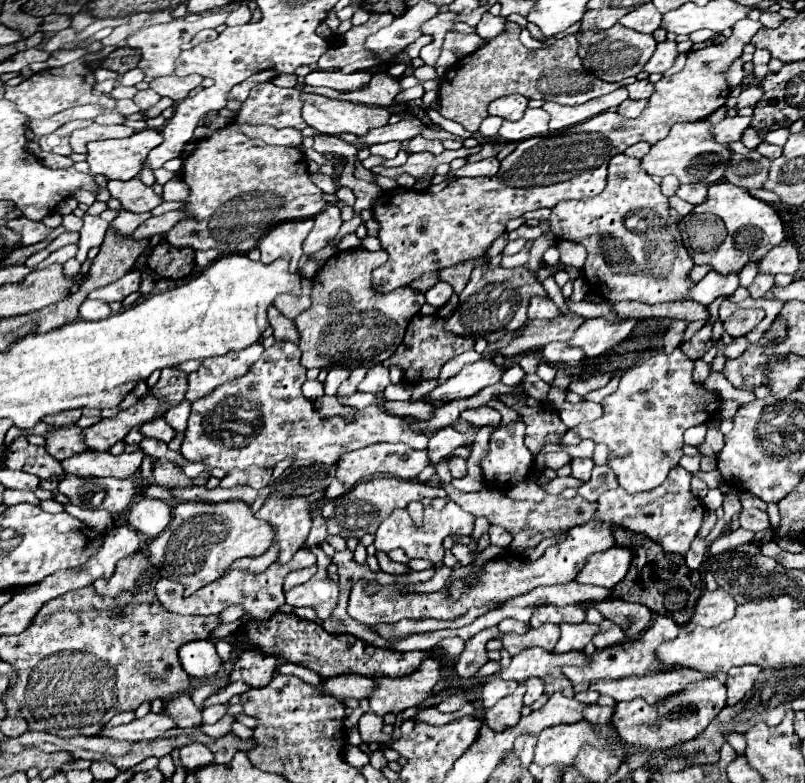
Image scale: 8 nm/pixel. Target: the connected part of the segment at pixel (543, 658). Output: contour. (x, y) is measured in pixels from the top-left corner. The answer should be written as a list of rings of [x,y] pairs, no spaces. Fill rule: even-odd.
[[[528,648],[512,658],[512,664],[502,670],[498,676],[504,680],[526,680],[530,676],[538,676],[546,684],[546,696],[552,696],[554,692],[562,692],[566,696],[574,696],[572,682],[562,674],[562,666],[586,666],[590,662],[590,656],[584,652],[568,652],[568,654],[556,654],[546,652],[542,648]]]

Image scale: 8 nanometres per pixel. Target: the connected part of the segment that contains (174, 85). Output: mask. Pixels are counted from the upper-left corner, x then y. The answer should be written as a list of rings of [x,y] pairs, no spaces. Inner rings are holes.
[[[198,74],[184,76],[184,78],[178,78],[178,76],[162,76],[162,78],[154,78],[150,82],[150,88],[154,92],[158,92],[160,96],[168,96],[174,102],[180,102],[180,100],[184,100],[188,96],[190,90],[198,88],[202,80],[204,78],[198,76]]]

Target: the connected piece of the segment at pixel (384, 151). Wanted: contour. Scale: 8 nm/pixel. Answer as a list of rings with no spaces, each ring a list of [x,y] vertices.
[[[386,142],[386,144],[376,144],[370,148],[370,154],[376,154],[376,156],[382,156],[382,158],[394,158],[400,150],[400,142]]]

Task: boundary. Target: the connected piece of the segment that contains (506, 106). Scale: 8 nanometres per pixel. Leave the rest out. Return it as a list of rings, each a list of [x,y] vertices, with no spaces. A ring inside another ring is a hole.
[[[512,94],[512,96],[504,96],[504,98],[490,102],[488,114],[500,116],[506,120],[520,120],[524,116],[526,106],[528,106],[528,98],[524,98],[520,94]]]

